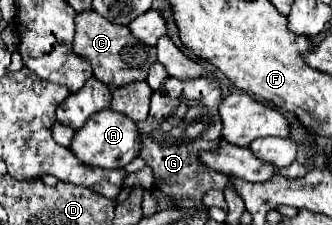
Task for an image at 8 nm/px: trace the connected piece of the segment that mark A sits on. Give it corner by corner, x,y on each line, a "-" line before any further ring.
112,108
100,110
96,114
92,114
92,118
88,118
88,122
80,130
74,132
70,150
72,150
72,154
76,154
76,158
80,158
80,162
84,162
88,166
98,166
98,168
108,168
108,170
124,168
140,152
138,128
130,118
126,118
124,114
120,114

